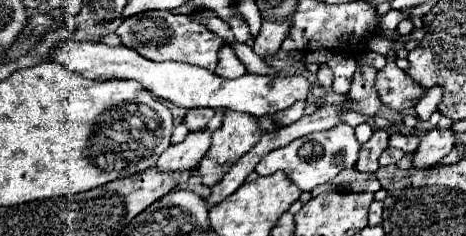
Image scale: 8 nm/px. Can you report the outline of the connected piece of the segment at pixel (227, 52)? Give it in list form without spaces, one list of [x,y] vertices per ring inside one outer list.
[[[226,45],[226,47],[220,49],[220,63],[216,67],[216,73],[220,77],[226,77],[226,79],[236,79],[236,77],[240,77],[240,75],[246,73],[244,63],[238,59],[236,51],[230,45]]]

